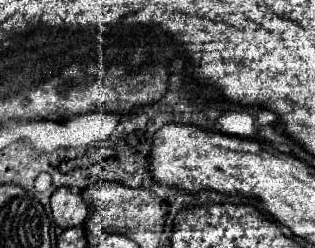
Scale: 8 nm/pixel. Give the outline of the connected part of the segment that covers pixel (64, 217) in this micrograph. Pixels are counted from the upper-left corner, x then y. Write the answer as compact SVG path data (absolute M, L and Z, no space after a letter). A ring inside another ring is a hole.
M59 188L51 196L51 210L53 210L53 220L59 228L81 226L87 216L87 206L83 198L71 188Z

